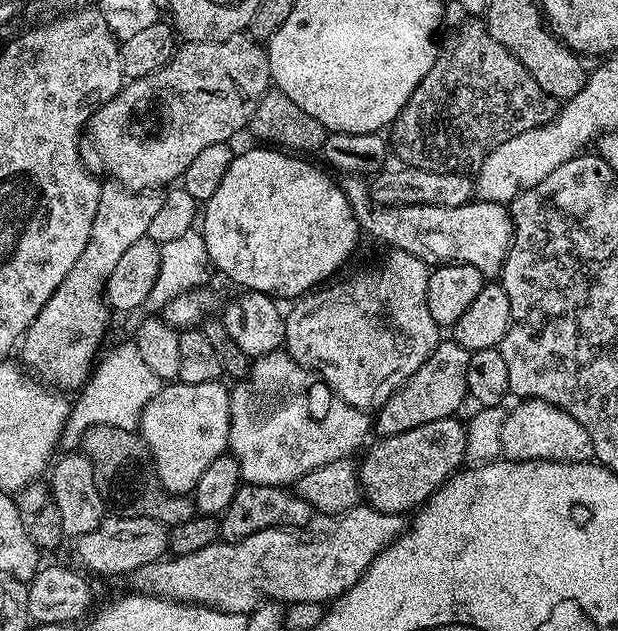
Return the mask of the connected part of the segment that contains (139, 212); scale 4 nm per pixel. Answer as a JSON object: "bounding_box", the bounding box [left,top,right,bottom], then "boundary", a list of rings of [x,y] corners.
{"bounding_box":[19,181,162,384],"boundary":[[[105,181],[101,185],[99,209],[95,215],[95,225],[83,257],[75,261],[71,273],[63,277],[59,289],[55,289],[51,305],[25,332],[25,338],[19,347],[19,355],[29,363],[42,363],[55,378],[63,383],[80,384],[91,373],[89,362],[97,355],[97,346],[105,335],[105,326],[109,323],[110,308],[103,298],[105,285],[119,257],[135,245],[135,241],[146,238],[151,220],[159,210],[162,196],[153,189],[130,189],[116,181]]]}

